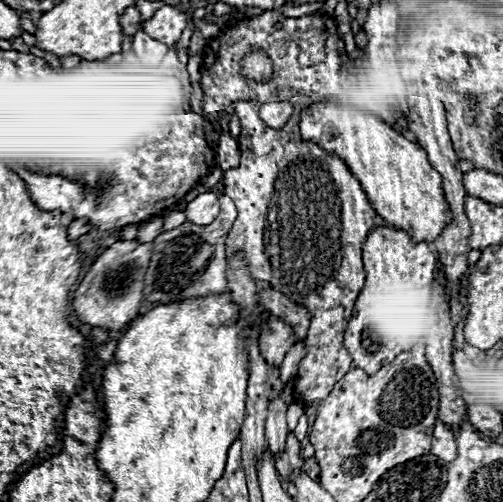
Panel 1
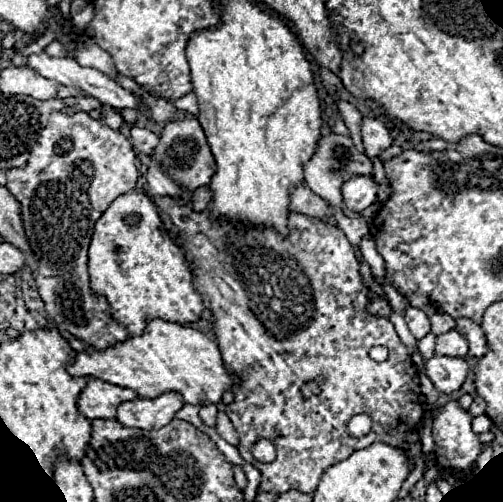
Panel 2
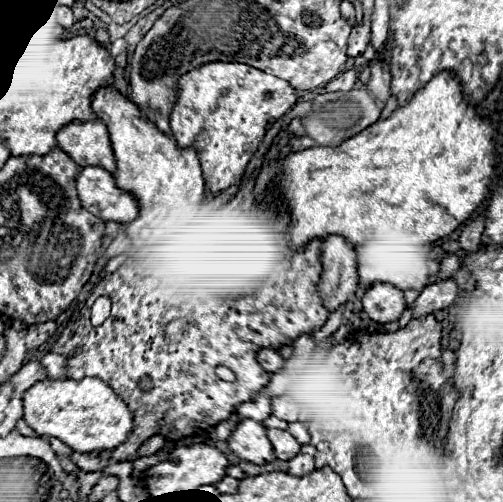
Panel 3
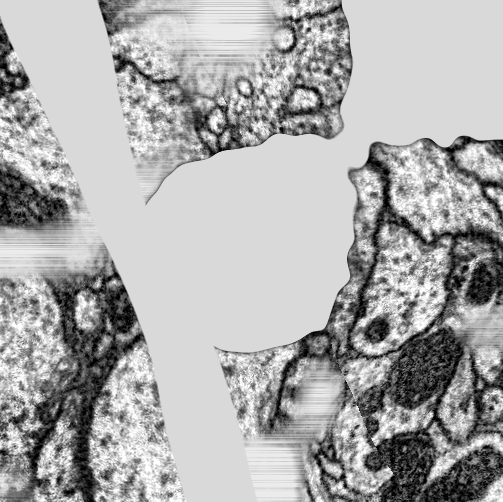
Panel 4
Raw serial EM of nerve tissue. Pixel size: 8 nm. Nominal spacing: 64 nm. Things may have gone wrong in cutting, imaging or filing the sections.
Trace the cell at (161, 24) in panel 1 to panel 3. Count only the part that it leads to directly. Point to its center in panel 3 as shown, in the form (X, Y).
(251, 445)

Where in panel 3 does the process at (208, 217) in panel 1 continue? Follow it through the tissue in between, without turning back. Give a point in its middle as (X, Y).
(384, 303)

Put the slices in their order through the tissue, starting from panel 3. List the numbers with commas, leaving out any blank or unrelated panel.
3, 2, 4, 1

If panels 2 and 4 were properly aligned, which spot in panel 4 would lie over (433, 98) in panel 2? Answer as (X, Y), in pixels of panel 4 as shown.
(20, 304)

